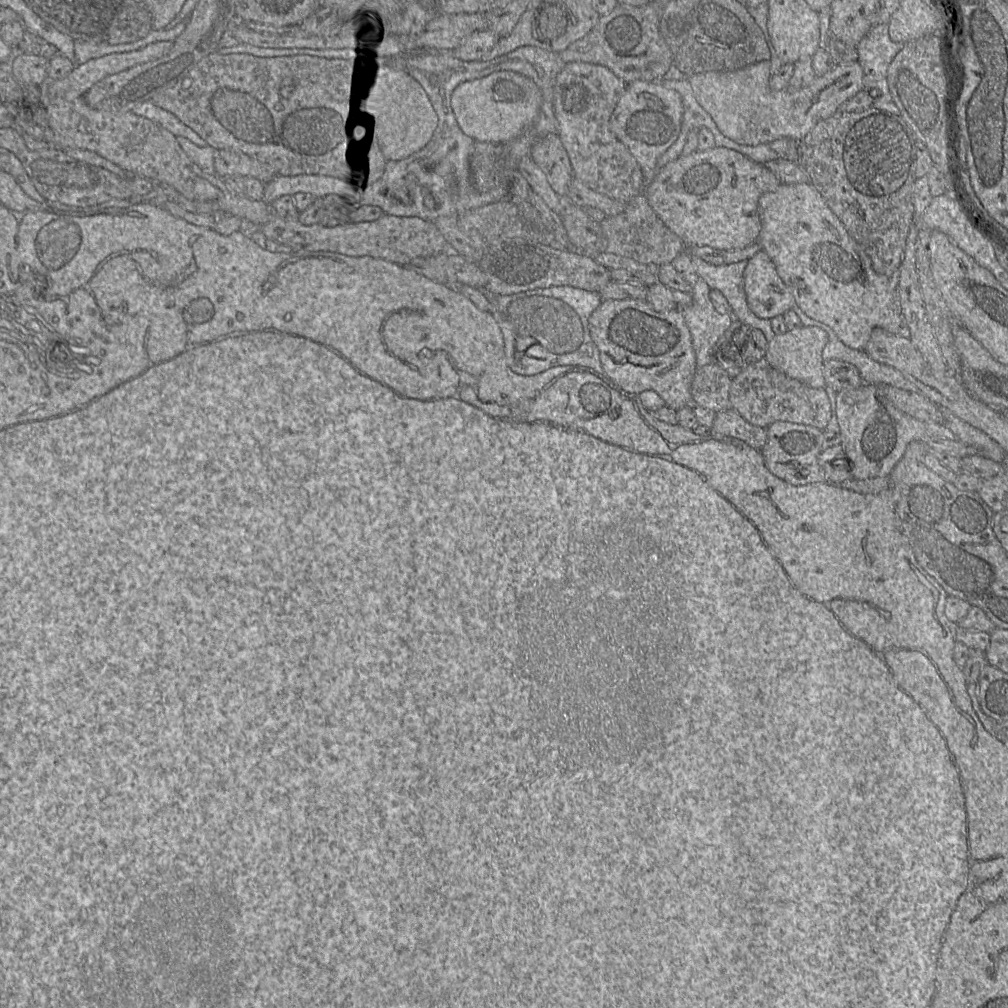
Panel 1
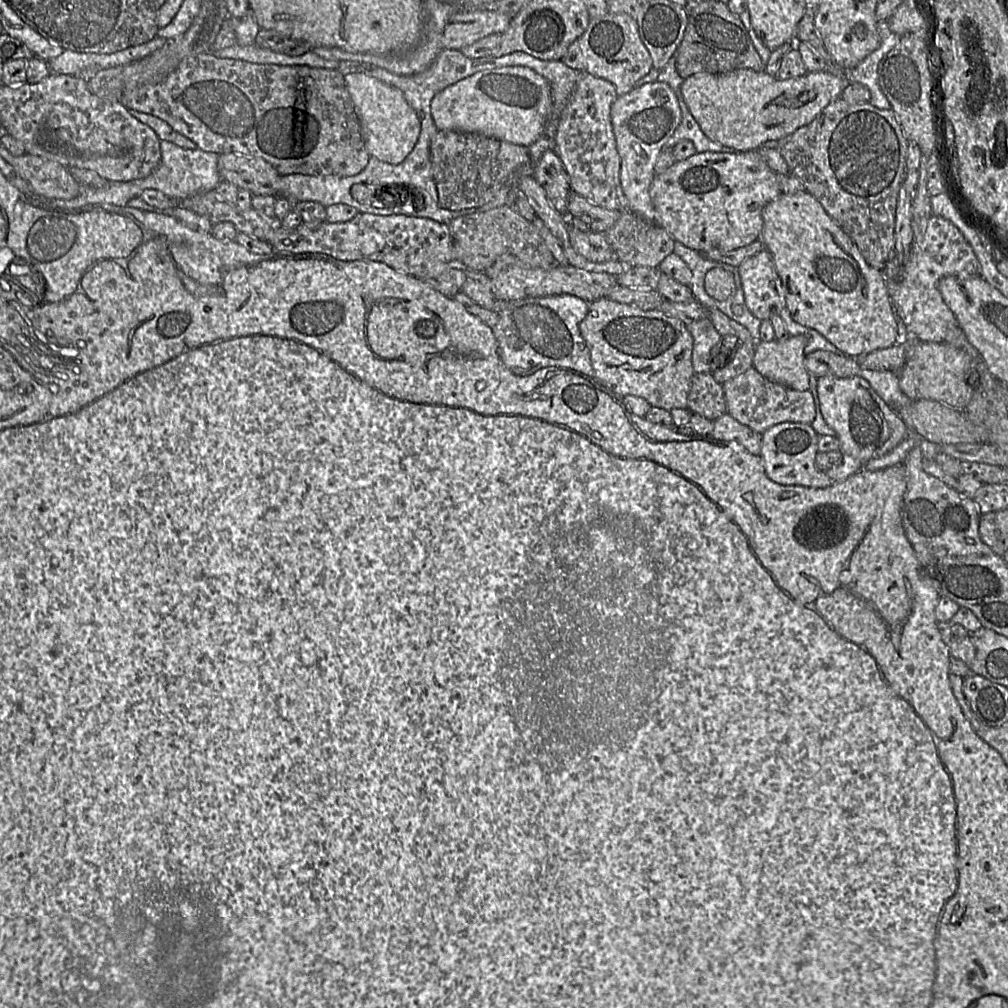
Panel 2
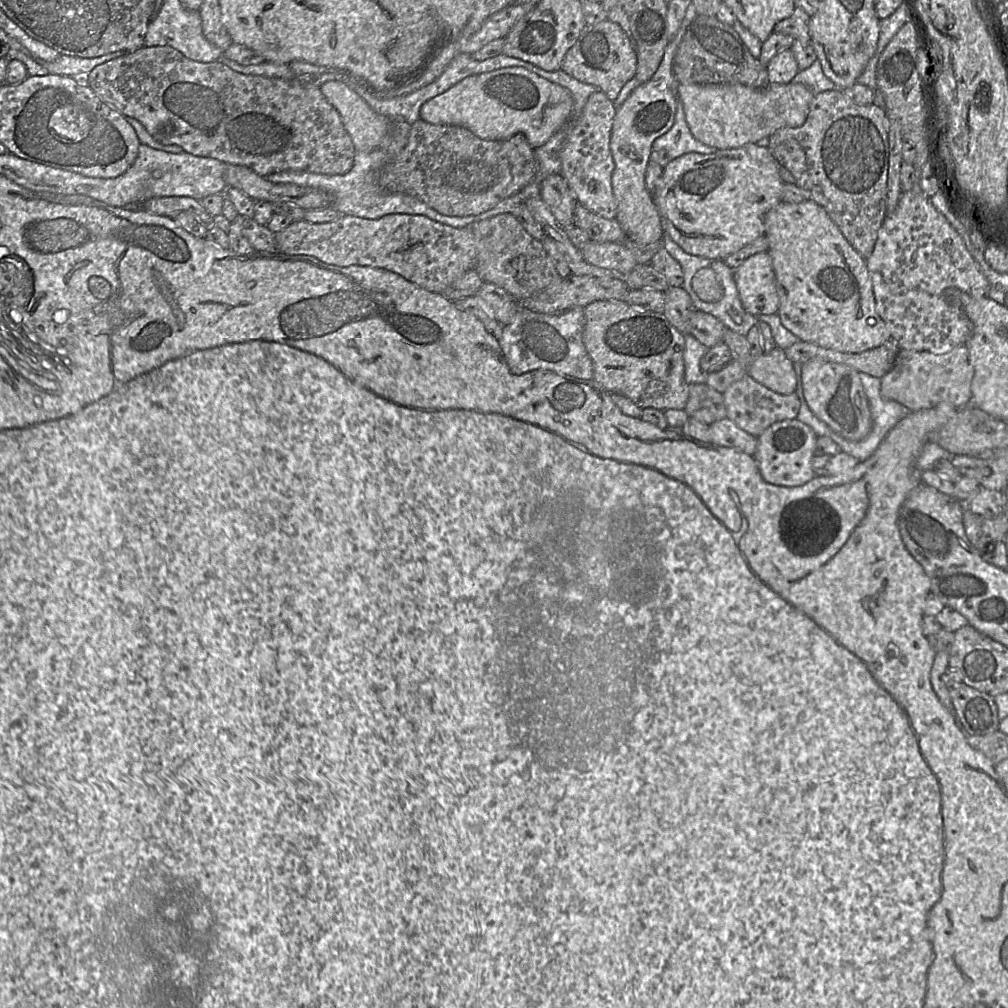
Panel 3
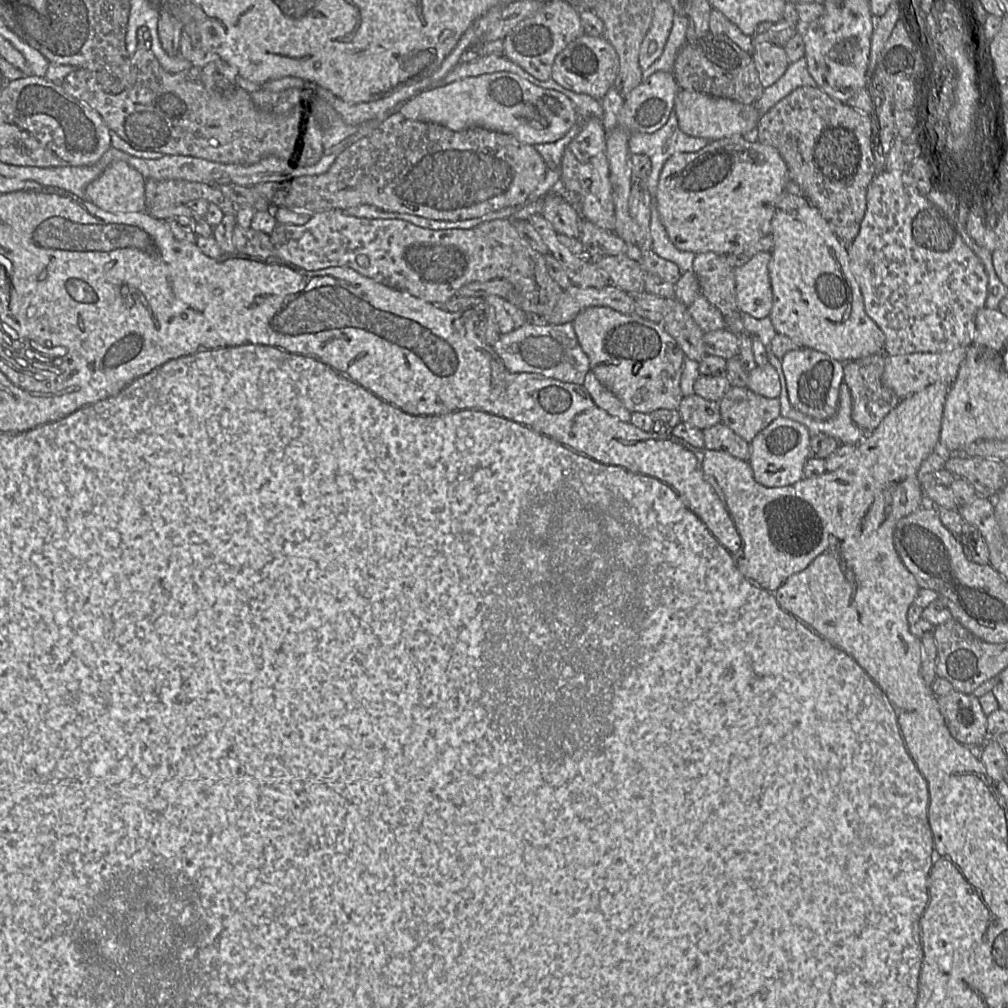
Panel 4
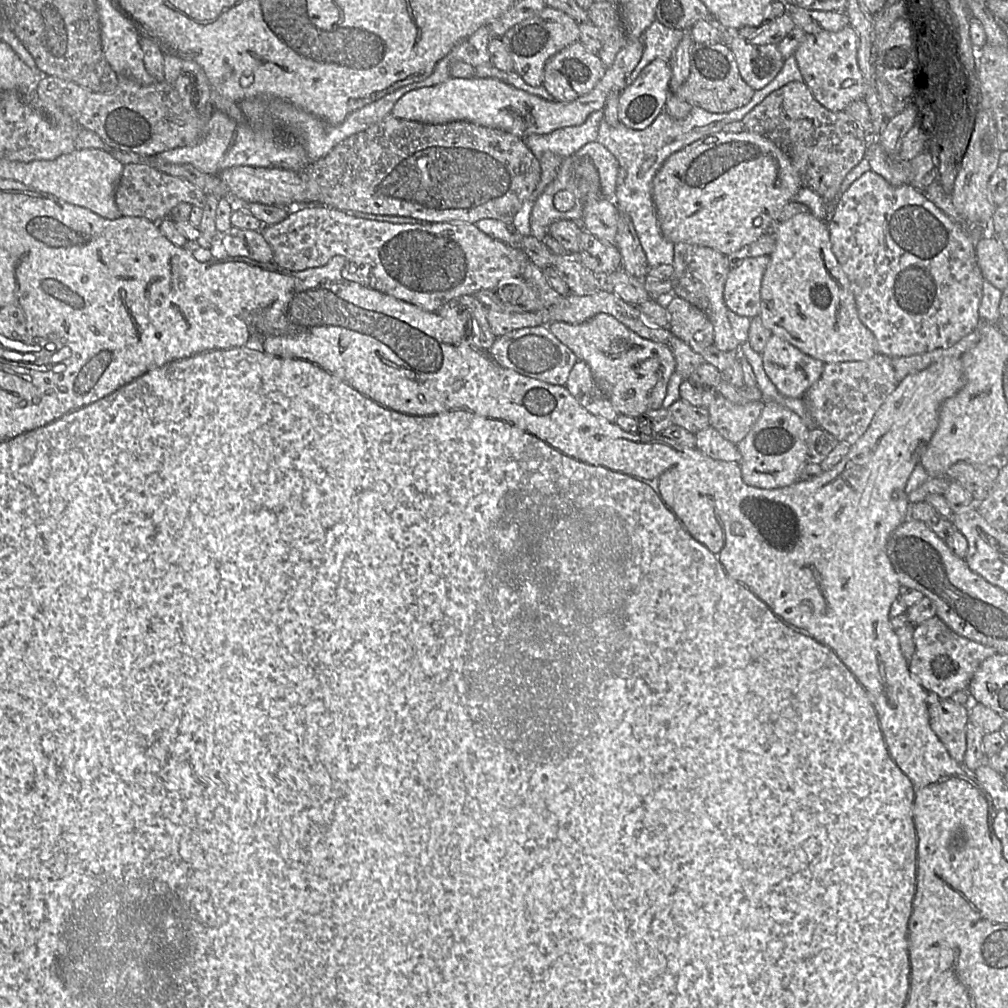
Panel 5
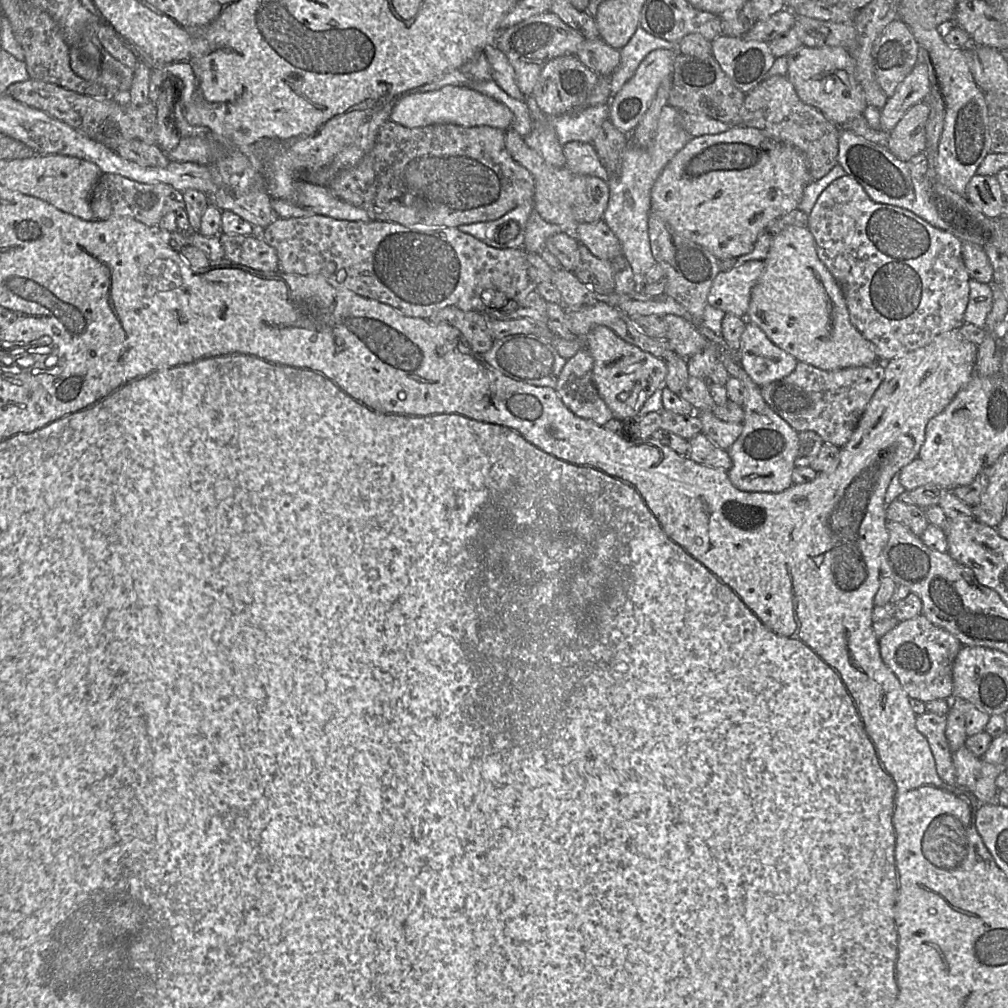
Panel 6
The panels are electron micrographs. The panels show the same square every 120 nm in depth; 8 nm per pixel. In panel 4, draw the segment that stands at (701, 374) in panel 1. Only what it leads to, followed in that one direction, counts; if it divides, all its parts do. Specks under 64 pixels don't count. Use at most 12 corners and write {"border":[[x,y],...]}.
{"border":[[682,398],[682,422],[701,430],[721,422],[719,402]]}

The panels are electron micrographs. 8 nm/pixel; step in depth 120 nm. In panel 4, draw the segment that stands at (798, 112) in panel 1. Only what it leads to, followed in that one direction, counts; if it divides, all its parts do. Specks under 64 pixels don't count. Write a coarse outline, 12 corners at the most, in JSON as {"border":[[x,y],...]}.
{"border":[[684,89],[673,110],[683,133],[708,141],[748,133],[754,104]]}

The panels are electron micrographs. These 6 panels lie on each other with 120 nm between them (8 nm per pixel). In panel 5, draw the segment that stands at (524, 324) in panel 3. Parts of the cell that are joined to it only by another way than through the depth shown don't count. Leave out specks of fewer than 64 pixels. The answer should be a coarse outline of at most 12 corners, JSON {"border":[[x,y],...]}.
{"border":[[546,324],[497,337],[500,366],[565,385],[578,361]]}

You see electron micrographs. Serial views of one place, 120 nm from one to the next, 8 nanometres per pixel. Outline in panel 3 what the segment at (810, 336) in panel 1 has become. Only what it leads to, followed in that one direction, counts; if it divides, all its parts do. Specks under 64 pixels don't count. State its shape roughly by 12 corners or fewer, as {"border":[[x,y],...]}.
{"border":[[777,347],[752,358],[747,375],[782,395],[797,388],[793,362]]}

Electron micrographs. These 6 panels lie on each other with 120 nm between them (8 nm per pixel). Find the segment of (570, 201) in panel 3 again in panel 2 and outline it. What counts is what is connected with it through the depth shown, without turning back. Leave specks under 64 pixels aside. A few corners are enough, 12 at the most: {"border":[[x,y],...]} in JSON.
{"border":[[555,150],[542,154],[533,176],[565,215],[571,188]]}

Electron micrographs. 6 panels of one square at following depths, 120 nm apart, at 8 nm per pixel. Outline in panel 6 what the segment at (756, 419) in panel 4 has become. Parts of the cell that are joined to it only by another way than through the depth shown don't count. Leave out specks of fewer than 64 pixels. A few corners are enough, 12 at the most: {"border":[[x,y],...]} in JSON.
{"border":[[713,410],[697,413],[701,432],[729,449],[743,423],[722,421]]}

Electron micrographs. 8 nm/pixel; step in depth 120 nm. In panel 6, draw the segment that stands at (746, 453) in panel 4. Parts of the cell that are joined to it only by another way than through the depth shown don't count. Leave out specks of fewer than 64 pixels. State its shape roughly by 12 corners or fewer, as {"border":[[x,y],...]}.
{"border":[[702,432],[688,441],[686,456],[724,471],[732,467],[728,451]]}

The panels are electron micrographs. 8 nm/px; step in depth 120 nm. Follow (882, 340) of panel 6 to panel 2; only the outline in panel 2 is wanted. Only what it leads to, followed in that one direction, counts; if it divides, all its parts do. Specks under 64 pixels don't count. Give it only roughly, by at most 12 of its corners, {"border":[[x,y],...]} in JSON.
{"border":[[932,214],[898,275],[885,276],[909,337],[944,343],[959,324],[938,282],[979,276],[960,231]]}

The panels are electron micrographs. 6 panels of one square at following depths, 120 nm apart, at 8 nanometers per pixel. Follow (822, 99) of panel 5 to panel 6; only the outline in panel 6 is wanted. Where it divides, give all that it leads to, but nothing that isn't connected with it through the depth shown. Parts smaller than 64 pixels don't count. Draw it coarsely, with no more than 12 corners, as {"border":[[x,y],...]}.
{"border":[[800,45],[787,79],[842,126],[863,114],[851,51]]}

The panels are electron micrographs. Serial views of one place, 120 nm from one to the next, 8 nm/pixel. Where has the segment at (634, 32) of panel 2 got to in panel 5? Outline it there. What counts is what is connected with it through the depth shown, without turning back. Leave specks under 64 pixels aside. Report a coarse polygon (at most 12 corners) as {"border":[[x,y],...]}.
{"border":[[578,41],[545,64],[542,86],[558,102],[591,92],[606,72]]}

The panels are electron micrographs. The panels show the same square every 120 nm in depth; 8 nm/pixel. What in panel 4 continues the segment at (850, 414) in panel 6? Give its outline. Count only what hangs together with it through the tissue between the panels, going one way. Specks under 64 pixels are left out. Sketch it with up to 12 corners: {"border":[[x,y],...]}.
{"border":[[885,353],[843,363],[851,418],[872,432],[899,403]]}

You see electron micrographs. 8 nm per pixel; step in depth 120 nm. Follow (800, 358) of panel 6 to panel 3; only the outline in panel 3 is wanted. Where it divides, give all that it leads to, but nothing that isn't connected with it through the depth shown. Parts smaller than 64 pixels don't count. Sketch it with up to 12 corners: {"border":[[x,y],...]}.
{"border":[[821,206],[766,213],[781,324],[862,353],[891,340],[865,260]]}

